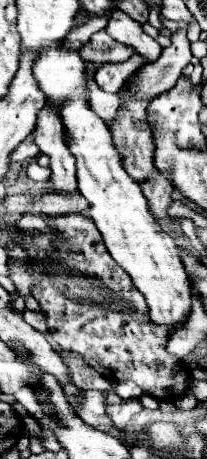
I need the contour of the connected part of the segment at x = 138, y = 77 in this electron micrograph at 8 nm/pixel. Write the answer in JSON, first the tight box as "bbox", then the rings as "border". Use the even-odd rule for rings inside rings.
{"bbox":[128,20,190,100],"border":[[[162,20],[166,28],[172,32],[172,44],[162,50],[160,60],[156,64],[144,64],[134,76],[128,80],[128,96],[132,100],[152,100],[160,92],[166,92],[176,84],[176,80],[182,76],[182,70],[186,64],[190,64],[190,42],[186,38],[186,22],[172,22]]]}

